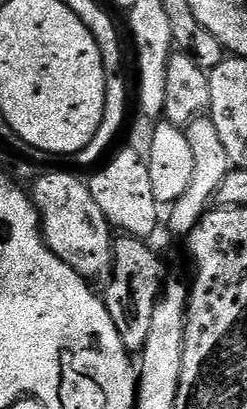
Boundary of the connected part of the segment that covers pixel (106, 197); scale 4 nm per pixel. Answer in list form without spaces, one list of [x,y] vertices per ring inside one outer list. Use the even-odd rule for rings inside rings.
[[[121,151],[117,156],[115,155],[104,166],[97,169],[102,169],[102,171],[92,172],[94,173],[93,180],[88,180],[87,184],[95,199],[95,205],[99,205],[109,226],[117,231],[121,230],[122,236],[130,239],[152,240],[152,235],[157,231],[157,222],[160,219],[162,222],[163,215],[162,212],[161,215],[157,212],[159,204],[155,192],[151,190],[151,173],[148,162],[143,158],[142,152],[140,155],[137,151]]]

